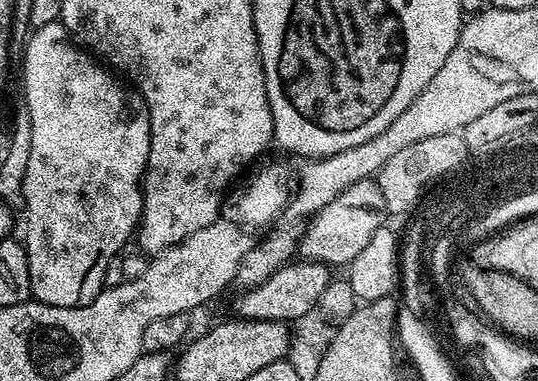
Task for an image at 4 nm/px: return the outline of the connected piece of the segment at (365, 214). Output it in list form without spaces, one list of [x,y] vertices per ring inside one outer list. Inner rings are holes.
[[[366,178],[345,188],[341,196],[329,200],[329,204],[325,204],[325,208],[318,210],[306,223],[307,230],[305,226],[299,240],[298,257],[309,262],[322,262],[328,268],[346,267],[364,250],[365,244],[369,244],[373,232],[384,225],[385,218],[381,212],[386,208],[385,196],[381,196],[375,178]]]

